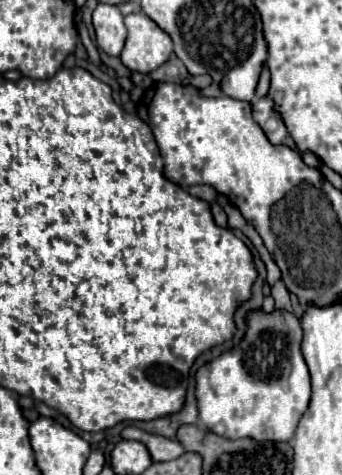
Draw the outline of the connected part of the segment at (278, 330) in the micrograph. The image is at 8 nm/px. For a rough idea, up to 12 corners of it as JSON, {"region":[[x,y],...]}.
{"region":[[248,313],[198,369],[200,421],[290,443],[310,373],[292,313]]}

